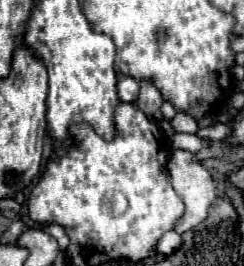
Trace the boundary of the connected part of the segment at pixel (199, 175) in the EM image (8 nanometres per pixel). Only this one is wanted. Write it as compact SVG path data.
M172 151L168 173L172 177L174 191L182 195L186 205L184 215L174 225L176 233L184 233L196 227L200 221L204 221L204 215L208 215L212 199L218 197L216 179L204 165L194 161L192 153L188 151Z

